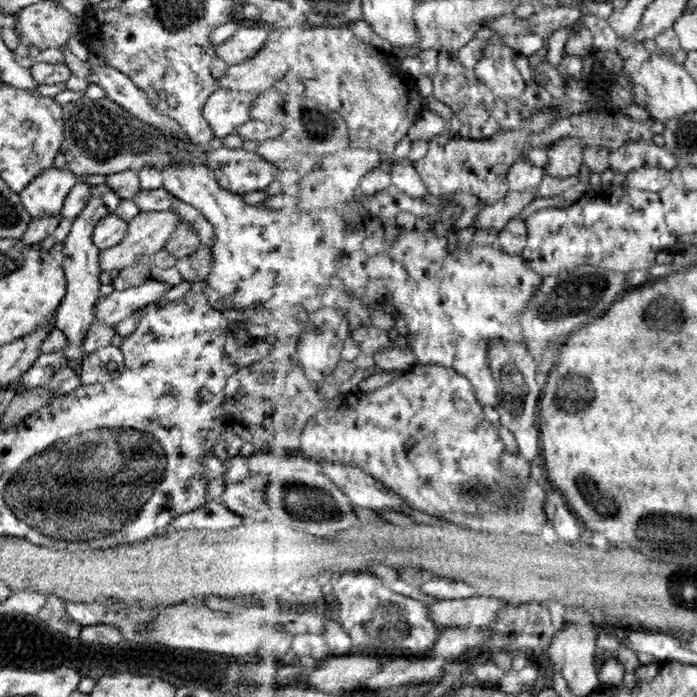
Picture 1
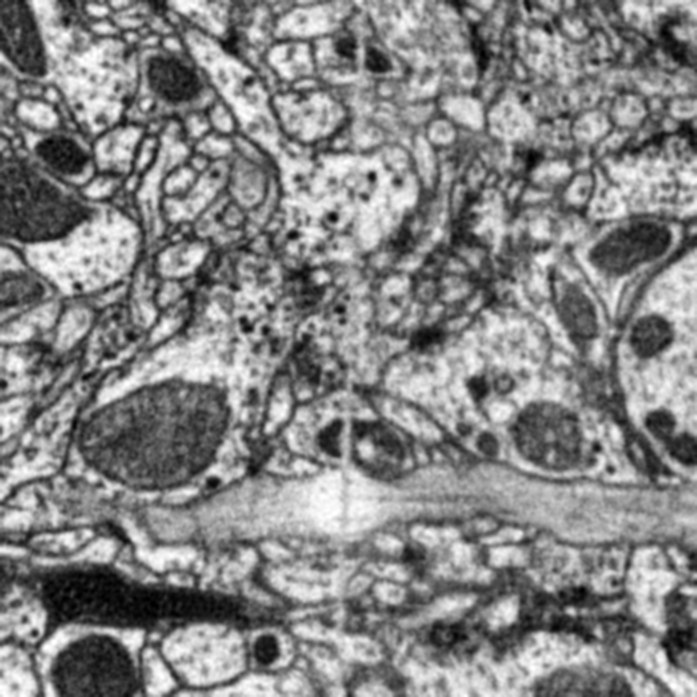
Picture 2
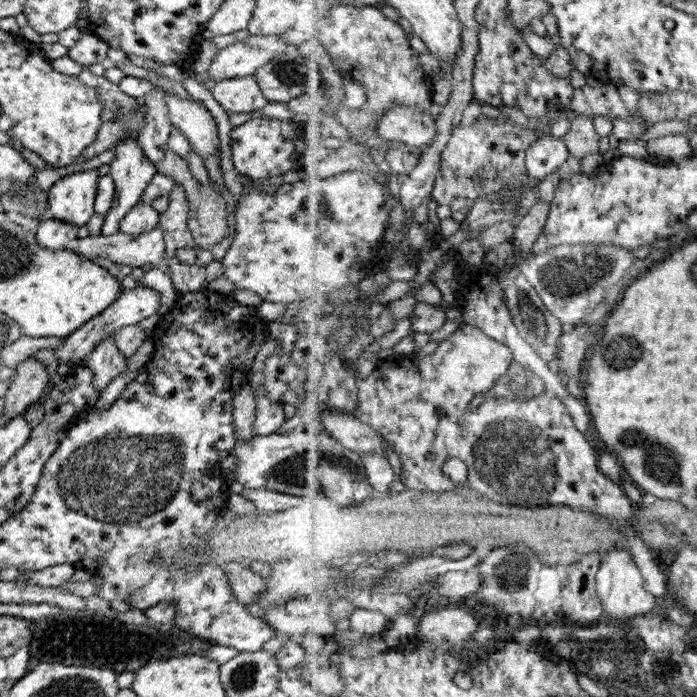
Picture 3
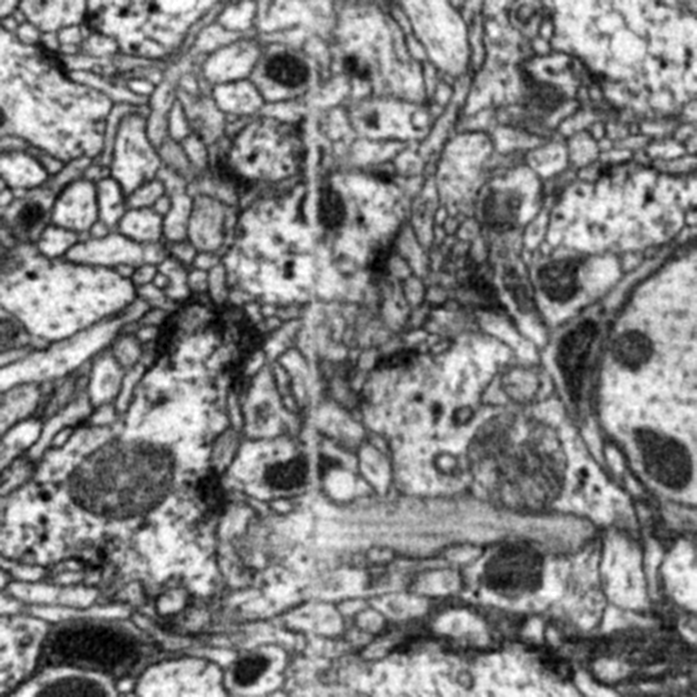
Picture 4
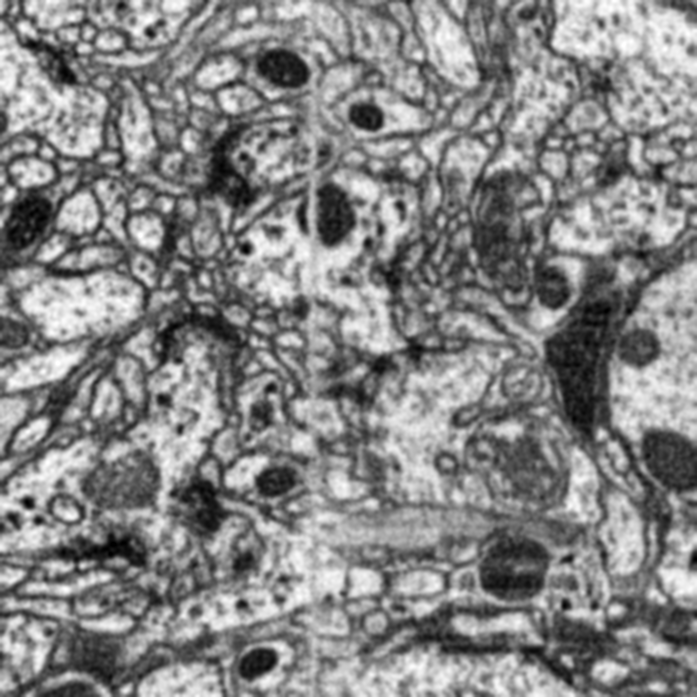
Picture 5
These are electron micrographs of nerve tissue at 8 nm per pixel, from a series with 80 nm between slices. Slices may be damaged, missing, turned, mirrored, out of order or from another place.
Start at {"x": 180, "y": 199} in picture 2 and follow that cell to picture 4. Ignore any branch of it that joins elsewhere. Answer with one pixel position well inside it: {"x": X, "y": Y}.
{"x": 111, "y": 250}

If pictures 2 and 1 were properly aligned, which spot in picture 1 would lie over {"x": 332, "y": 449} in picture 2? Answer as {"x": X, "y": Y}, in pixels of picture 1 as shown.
{"x": 261, "y": 503}

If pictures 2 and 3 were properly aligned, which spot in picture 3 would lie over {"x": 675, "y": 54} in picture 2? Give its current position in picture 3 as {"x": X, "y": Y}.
{"x": 627, "y": 72}

